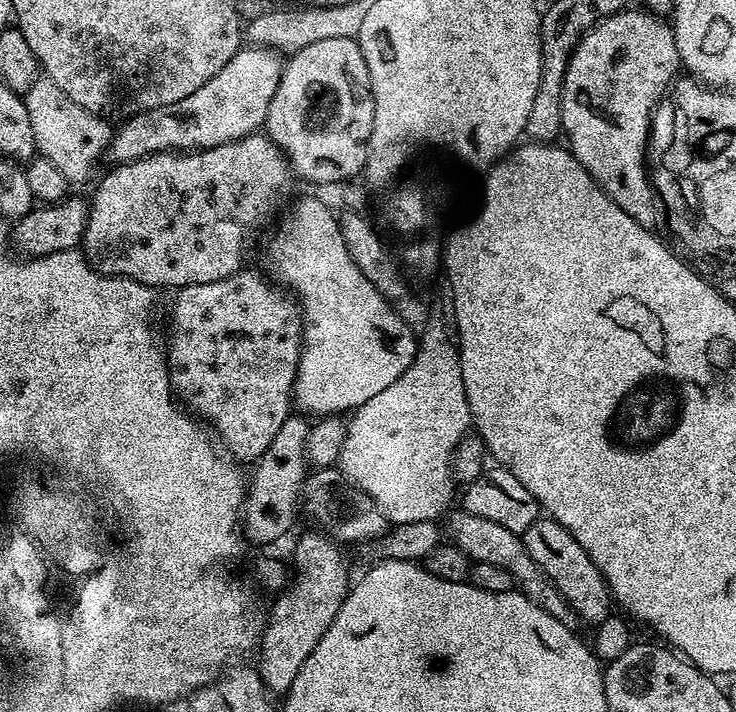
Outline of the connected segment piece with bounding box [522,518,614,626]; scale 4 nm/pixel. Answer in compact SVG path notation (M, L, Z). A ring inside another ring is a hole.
M541 518L534 521L522 534L522 539L530 558L550 574L550 582L562 590L562 598L570 602L570 606L576 611L577 617L584 620L589 626L595 626L603 622L606 617L613 615L614 597L608 590L608 583L603 574L594 566L590 554L582 550L582 546L558 521L551 518Z

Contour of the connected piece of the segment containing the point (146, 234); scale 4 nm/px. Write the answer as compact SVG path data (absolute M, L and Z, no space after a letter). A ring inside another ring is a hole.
M267 134L243 136L240 140L230 140L213 148L156 152L152 156L143 156L125 164L116 164L101 178L96 193L90 196L88 225L84 231L82 251L92 263L92 267L98 269L99 272L104 272L108 276L129 276L143 284L149 284L157 290L163 290L163 288L179 290L185 288L187 284L216 282L218 278L233 276L245 267L244 255L251 250L256 235L267 226L268 219L272 215L274 215L273 217L277 215L276 207L283 202L284 196L289 195L288 197L291 197L293 195L293 193L291 194L292 180L294 181L294 171L292 165L288 163L288 157L285 156L279 145L272 140L272 137Z

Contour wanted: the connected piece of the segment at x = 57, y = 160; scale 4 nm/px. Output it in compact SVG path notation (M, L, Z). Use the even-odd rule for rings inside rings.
M41 75L23 99L34 129L37 151L50 158L70 180L86 175L99 160L102 149L105 151L111 145L114 130L104 121L107 119L71 100L48 75Z

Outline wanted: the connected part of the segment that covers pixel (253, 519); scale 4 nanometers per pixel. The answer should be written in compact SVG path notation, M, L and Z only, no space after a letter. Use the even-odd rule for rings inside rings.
M289 414L286 422L274 434L270 446L260 459L255 461L256 473L251 473L246 486L246 497L242 509L242 530L249 541L256 544L272 544L280 540L296 524L296 512L302 508L304 482L308 478L310 465L306 455L309 421L300 414Z

